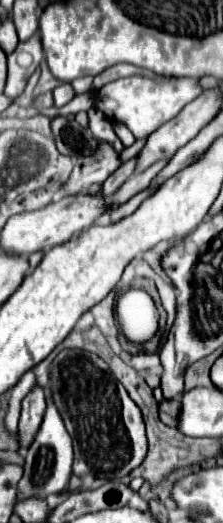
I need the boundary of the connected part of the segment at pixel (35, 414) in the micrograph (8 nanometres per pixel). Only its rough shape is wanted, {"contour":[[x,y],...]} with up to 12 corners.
{"contour":[[43,388],[23,398],[19,446],[33,442],[45,412]]}

